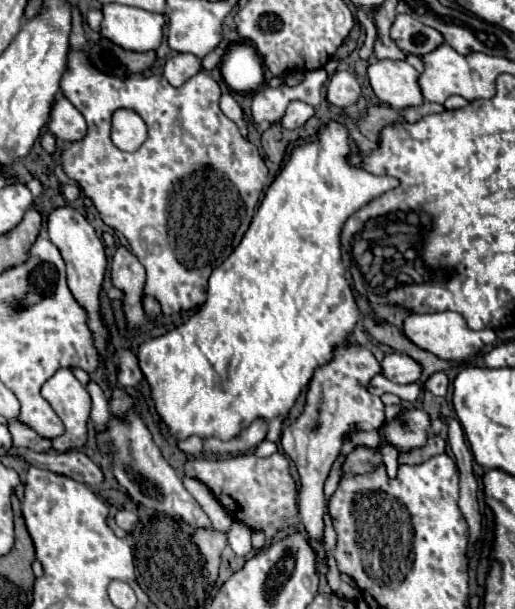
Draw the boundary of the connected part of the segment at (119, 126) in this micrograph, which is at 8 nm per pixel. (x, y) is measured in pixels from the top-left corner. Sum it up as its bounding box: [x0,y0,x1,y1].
[112,109,146,151]

